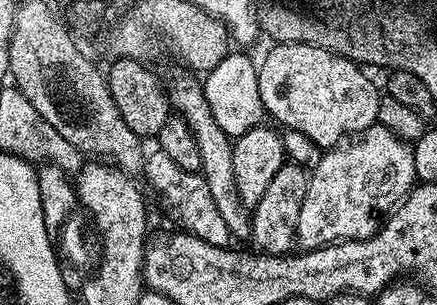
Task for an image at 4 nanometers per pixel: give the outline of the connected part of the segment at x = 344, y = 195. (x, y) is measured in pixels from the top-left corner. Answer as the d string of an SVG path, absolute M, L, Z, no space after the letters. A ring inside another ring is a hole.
M380 123L371 126L356 139L322 152L321 162L311 169L296 244L302 250L319 249L338 241L372 237L381 228L383 218L408 197L417 180L414 146Z

